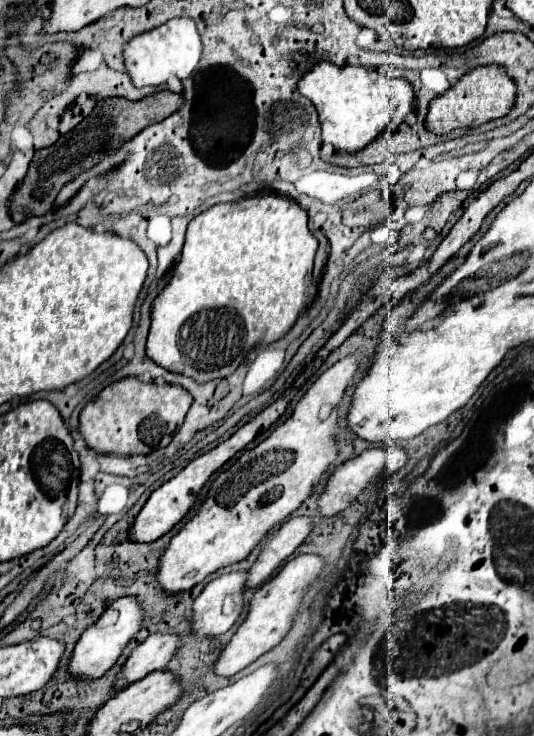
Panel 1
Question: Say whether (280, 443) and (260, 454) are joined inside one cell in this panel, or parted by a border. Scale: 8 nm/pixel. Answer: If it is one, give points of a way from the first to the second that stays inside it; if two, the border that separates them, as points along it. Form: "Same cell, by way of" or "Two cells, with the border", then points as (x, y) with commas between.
Same cell, by way of (260, 450)

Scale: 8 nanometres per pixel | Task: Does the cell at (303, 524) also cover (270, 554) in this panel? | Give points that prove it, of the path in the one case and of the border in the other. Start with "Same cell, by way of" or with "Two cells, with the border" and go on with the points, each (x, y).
Same cell, by way of (267, 550)

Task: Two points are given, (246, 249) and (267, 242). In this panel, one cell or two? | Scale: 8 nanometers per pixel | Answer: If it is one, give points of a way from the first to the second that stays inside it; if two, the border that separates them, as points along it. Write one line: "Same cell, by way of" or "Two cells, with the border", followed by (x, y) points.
Same cell, by way of (257, 244)

